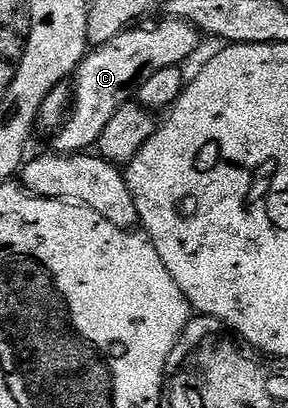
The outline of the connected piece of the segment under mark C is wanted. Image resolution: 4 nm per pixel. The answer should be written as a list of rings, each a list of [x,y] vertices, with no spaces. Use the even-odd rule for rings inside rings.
[[[169,16],[163,19],[163,22],[158,22],[155,26],[146,26],[143,30],[127,28],[121,34],[112,36],[112,40],[93,47],[82,59],[72,75],[72,101],[66,120],[53,135],[53,138],[55,137],[53,149],[57,153],[81,154],[97,147],[100,132],[104,132],[108,120],[112,120],[112,116],[116,116],[118,109],[131,101],[132,88],[137,87],[138,83],[148,76],[152,76],[152,72],[160,72],[160,68],[181,67],[182,62],[188,61],[197,52],[200,31],[196,27]]]

